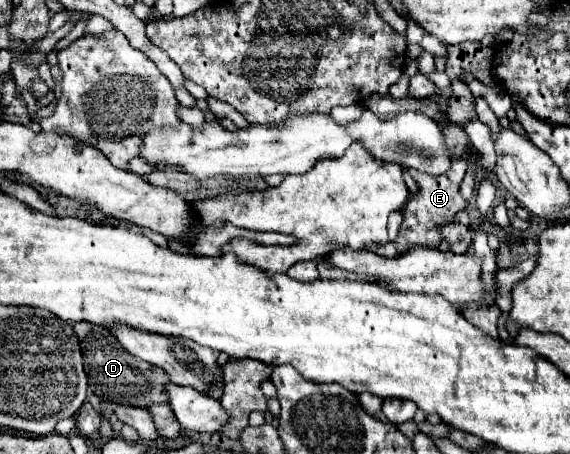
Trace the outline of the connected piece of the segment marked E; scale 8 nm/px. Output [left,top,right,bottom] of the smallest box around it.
[370,159,468,257]

